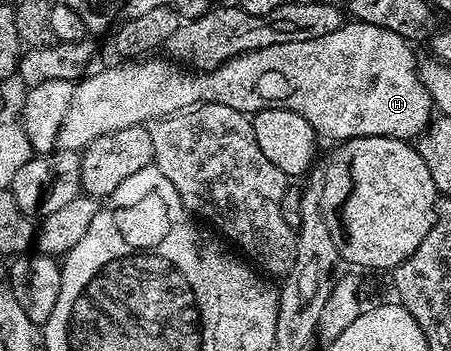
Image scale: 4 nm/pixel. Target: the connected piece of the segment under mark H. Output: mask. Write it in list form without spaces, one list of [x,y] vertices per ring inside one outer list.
[[[348,21],[345,22],[343,27],[334,29],[334,33],[326,33],[326,37],[318,37],[314,41],[290,41],[282,45],[270,45],[266,49],[258,49],[228,59],[221,67],[216,67],[212,71],[185,69],[168,57],[163,57],[164,59],[156,59],[160,57],[141,57],[135,61],[120,61],[117,67],[105,66],[104,71],[94,77],[86,77],[76,81],[46,81],[42,85],[31,88],[27,92],[29,95],[24,99],[22,126],[33,152],[80,151],[88,143],[94,141],[96,137],[102,137],[103,134],[114,133],[115,130],[126,129],[127,126],[136,124],[144,125],[149,121],[162,119],[165,115],[174,115],[178,111],[187,111],[199,107],[201,103],[217,103],[218,105],[230,105],[230,109],[238,109],[245,113],[255,113],[266,109],[290,109],[294,113],[298,113],[298,117],[305,119],[314,128],[321,140],[336,139],[335,141],[343,141],[345,139],[357,139],[358,137],[370,137],[371,135],[385,135],[391,139],[412,141],[424,132],[425,127],[428,126],[434,115],[434,104],[430,93],[424,88],[420,80],[418,59],[417,56],[412,56],[412,47],[413,44],[409,40],[403,39],[398,33],[390,33],[390,29],[382,29],[378,25],[370,25],[369,23]]]

